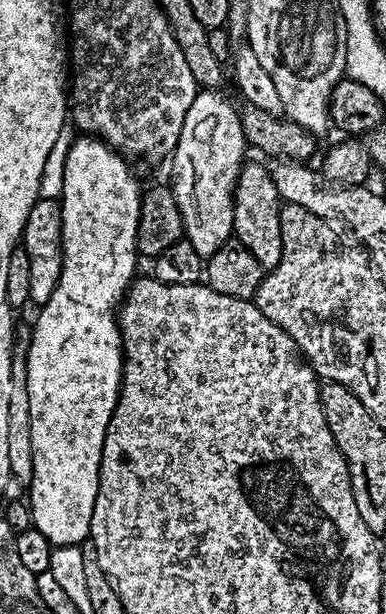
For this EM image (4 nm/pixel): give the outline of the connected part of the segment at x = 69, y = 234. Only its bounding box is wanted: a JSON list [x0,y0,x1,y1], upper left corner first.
[26,134,143,546]

